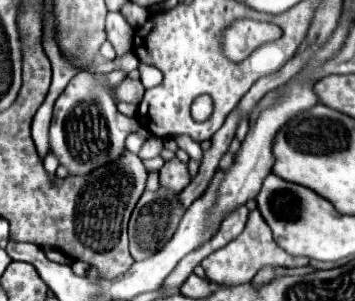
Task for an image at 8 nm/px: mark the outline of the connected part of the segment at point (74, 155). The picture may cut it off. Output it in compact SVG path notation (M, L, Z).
M78 72L54 104L54 114L50 124L50 150L58 156L60 164L68 168L70 176L84 176L98 166L118 160L124 152L124 140L134 128L138 128L138 120L128 118L116 110L116 100L112 98L110 88L102 84L102 78L92 72Z

